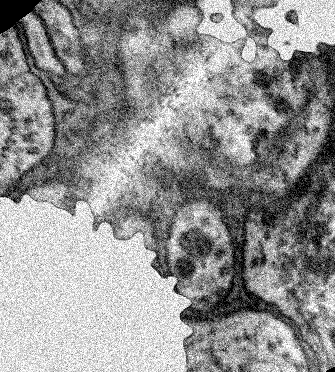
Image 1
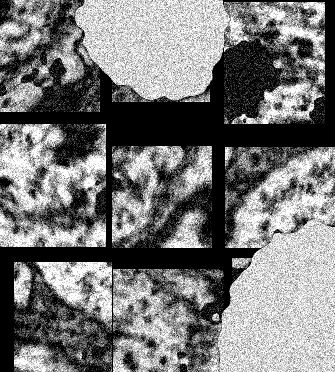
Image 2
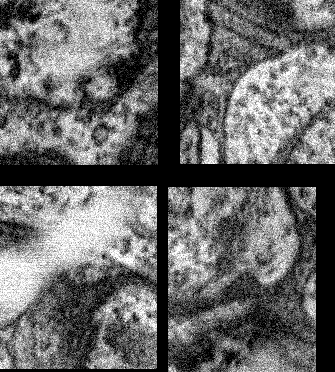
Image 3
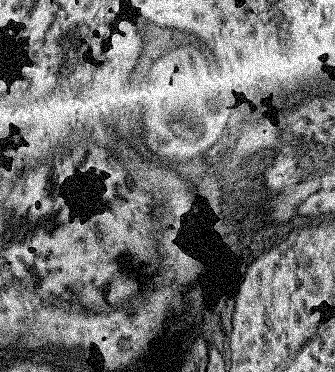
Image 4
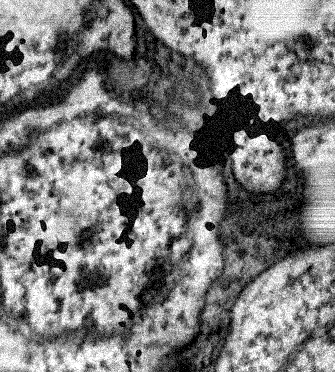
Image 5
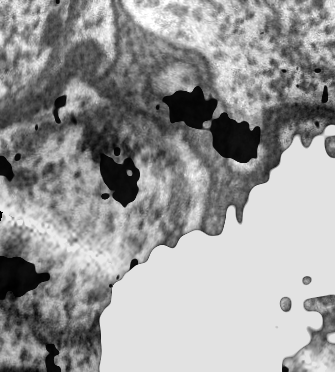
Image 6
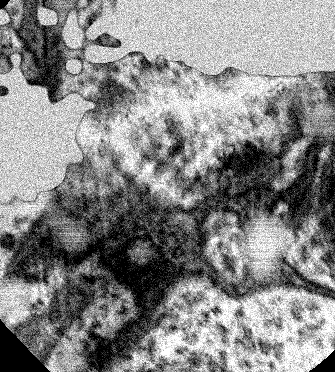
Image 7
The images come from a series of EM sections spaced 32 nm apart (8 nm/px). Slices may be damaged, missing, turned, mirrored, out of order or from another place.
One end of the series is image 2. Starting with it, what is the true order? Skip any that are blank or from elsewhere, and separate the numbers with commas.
2, 5, 6, 7, 3, 4, 1

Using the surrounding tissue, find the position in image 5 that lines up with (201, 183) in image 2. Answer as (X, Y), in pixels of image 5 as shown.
(101, 40)

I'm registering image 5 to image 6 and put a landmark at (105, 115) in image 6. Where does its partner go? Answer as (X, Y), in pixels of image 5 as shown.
(116, 124)

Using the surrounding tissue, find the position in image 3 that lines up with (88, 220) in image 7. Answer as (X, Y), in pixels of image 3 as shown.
(264, 19)

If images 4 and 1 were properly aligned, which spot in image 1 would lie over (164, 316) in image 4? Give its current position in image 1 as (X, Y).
(117, 72)

